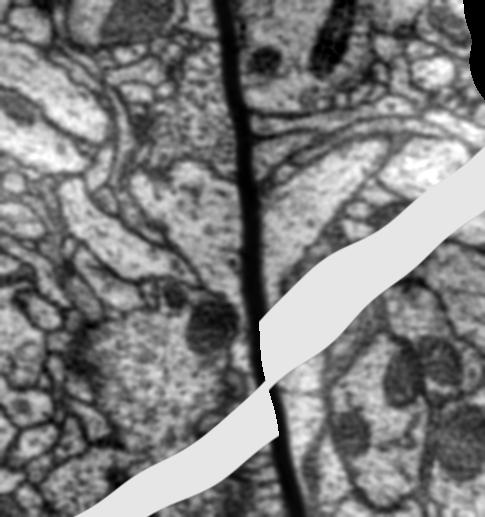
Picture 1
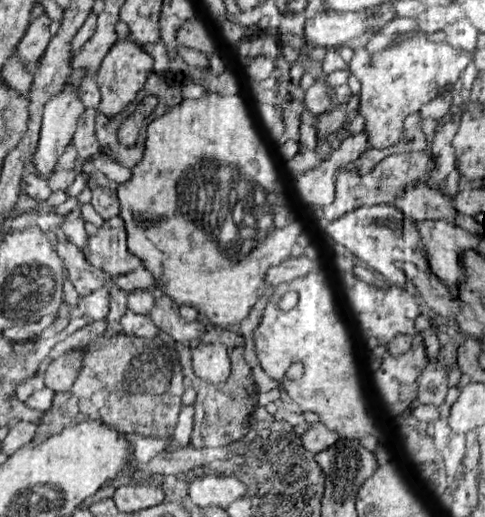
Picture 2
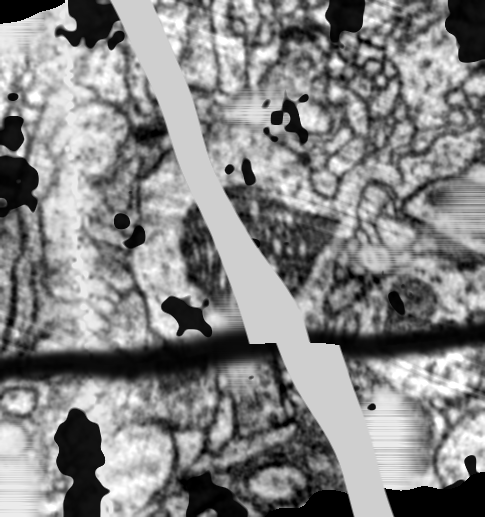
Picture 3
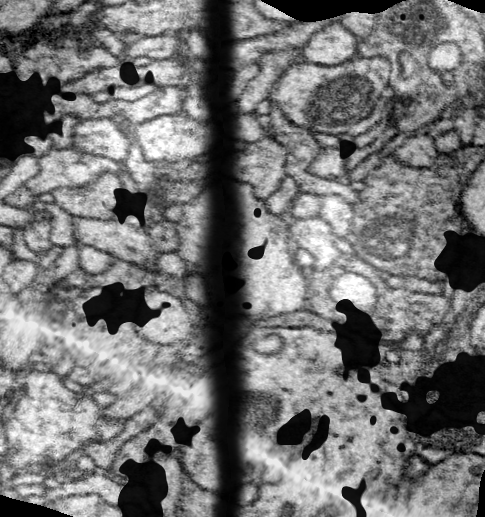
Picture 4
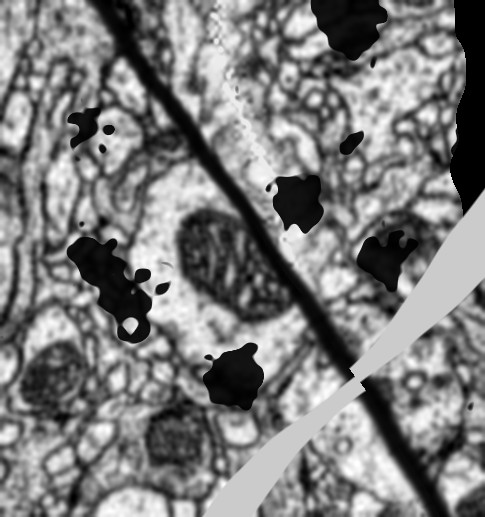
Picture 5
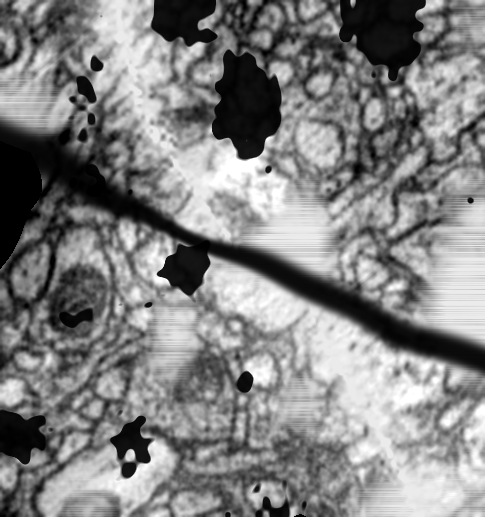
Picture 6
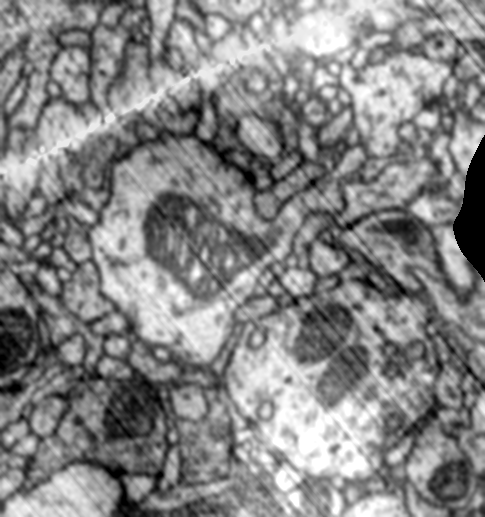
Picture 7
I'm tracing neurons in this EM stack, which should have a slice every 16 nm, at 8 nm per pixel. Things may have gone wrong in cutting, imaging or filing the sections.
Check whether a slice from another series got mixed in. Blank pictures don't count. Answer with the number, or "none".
1

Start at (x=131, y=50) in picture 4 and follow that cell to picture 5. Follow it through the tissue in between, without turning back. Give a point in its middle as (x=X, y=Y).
(x=12, y=137)

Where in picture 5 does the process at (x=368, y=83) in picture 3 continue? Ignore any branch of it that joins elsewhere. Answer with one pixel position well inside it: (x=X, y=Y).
(x=311, y=121)

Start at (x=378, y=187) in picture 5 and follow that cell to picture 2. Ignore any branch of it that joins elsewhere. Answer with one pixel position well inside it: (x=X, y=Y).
(x=394, y=174)

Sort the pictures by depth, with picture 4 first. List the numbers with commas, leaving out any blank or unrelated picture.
4, 6, 2, 7, 3, 5

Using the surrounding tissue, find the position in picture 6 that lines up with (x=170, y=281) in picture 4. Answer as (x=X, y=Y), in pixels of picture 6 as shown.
(x=282, y=140)

